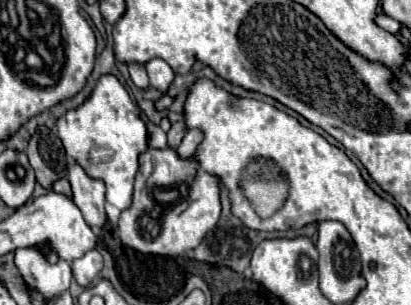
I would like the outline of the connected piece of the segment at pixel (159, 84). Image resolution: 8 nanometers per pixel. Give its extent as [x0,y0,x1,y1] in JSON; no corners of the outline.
[145,58,173,92]

